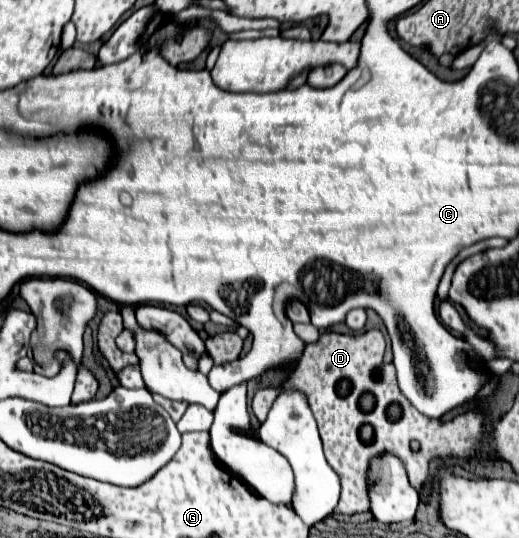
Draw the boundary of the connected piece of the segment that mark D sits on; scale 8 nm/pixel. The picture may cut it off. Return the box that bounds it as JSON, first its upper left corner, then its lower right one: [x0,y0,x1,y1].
[283,330,485,514]

